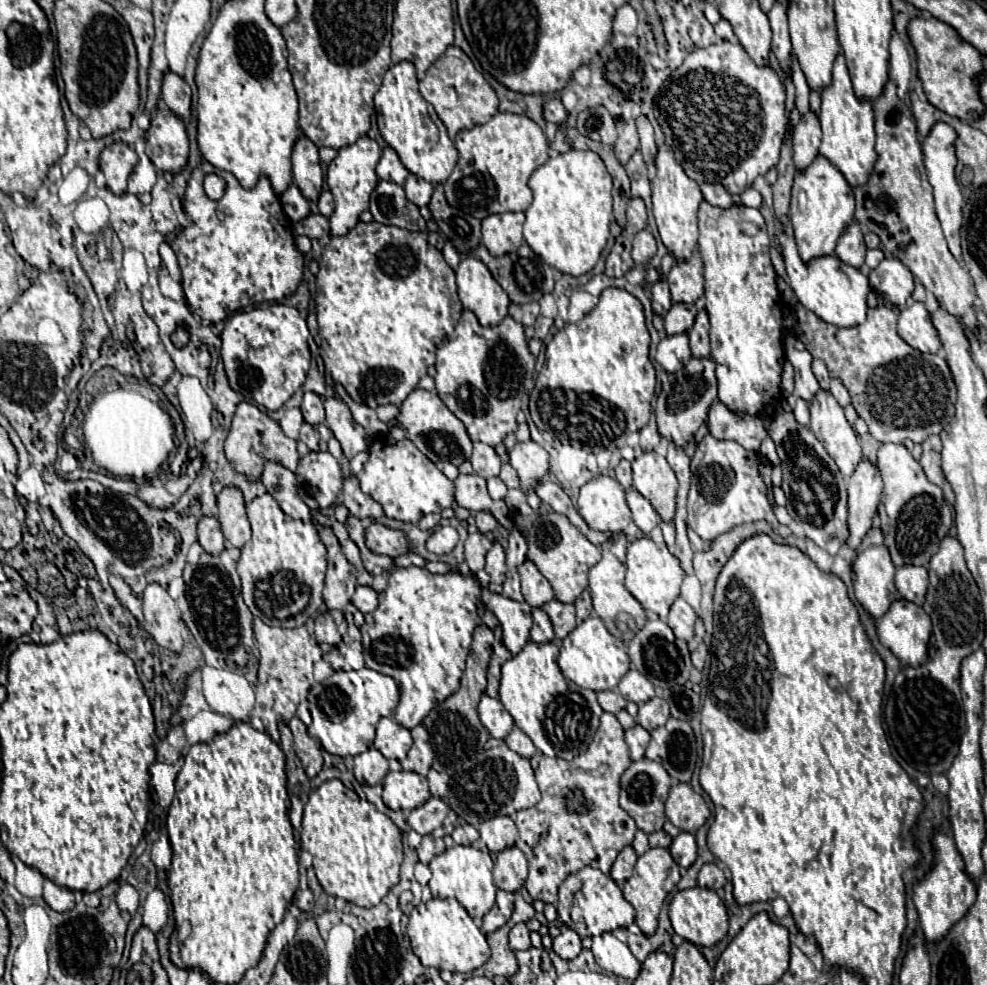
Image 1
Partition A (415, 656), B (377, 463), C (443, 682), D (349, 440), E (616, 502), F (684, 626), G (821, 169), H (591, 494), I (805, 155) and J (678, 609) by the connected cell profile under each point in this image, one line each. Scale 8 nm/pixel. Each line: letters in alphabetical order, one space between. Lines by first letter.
A C
B
D
E H
F J
G
I

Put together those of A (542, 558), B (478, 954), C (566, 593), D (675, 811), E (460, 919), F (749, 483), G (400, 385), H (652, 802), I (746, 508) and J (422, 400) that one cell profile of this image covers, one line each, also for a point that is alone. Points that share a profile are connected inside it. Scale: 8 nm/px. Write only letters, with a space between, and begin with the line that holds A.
A C
B E
D
F I
G
H
J

